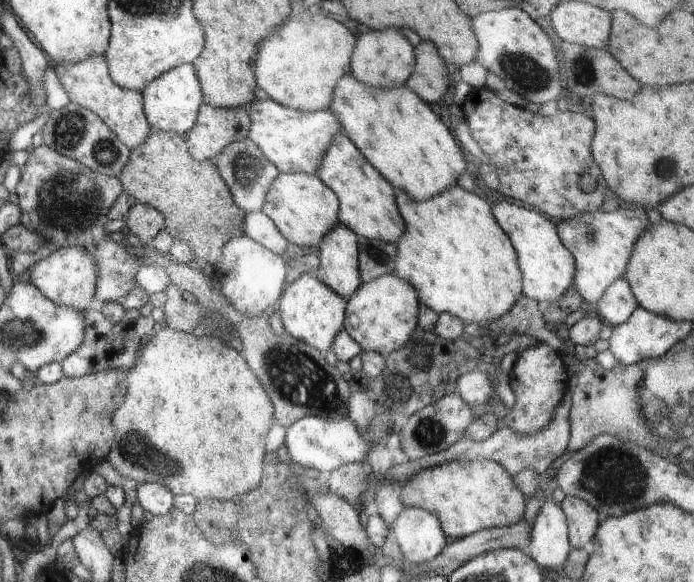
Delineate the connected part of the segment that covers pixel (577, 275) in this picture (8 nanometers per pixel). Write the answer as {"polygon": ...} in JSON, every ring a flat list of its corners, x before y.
{"polygon":[[640,206,604,212,582,213,566,220,556,220,558,236,575,260,573,286,591,306,617,278,625,276,634,243,651,224,647,211]]}

